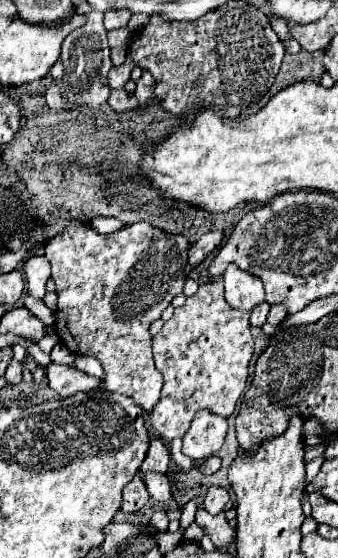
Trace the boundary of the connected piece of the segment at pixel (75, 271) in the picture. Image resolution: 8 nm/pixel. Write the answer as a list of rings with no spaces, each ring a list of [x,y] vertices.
[[[78,221],[70,223],[62,233],[52,237],[46,247],[58,293],[54,325],[60,341],[76,355],[96,357],[106,371],[104,387],[112,393],[130,395],[144,411],[152,411],[162,389],[162,375],[156,371],[152,359],[152,337],[148,327],[152,321],[160,319],[160,313],[170,305],[172,297],[182,293],[188,247],[190,243],[186,237],[166,233],[150,223],[134,223],[112,235],[100,235],[90,225]]]

